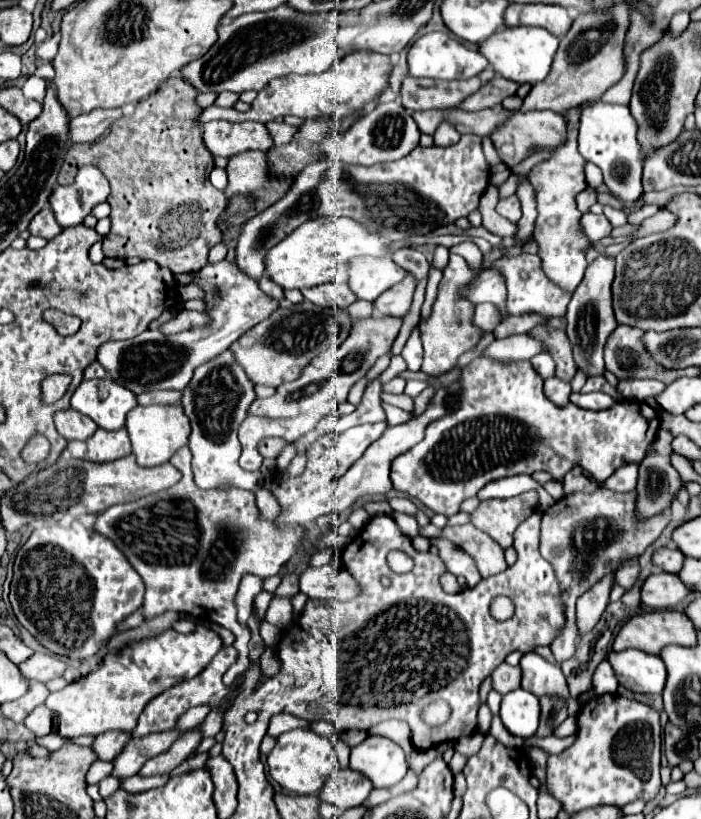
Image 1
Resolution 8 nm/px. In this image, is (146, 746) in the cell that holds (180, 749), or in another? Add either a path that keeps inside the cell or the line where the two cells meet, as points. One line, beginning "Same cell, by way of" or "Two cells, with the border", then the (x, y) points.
Two cells, with the border (137, 774), (146, 762), (158, 757), (161, 753), (166, 753), (186, 734)

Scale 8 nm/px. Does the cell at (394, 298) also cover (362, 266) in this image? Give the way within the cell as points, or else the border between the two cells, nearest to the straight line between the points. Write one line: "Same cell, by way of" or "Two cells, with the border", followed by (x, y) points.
Two cells, with the border (372, 302), (383, 293), (386, 293), (387, 289), (392, 289), (401, 281), (406, 280), (408, 274)

